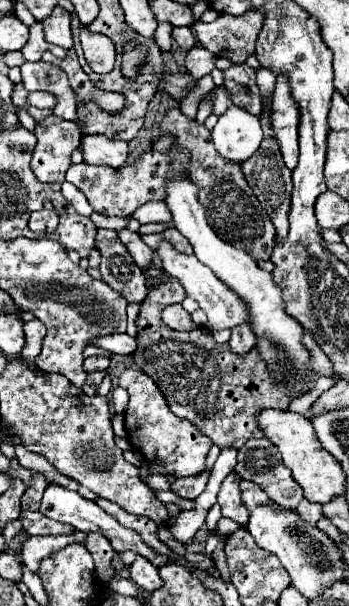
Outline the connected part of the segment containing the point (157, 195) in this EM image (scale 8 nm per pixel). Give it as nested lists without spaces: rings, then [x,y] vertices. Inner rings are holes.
[[[143,153],[133,165],[123,165],[121,169],[113,167],[101,167],[101,165],[89,165],[81,161],[79,165],[71,165],[67,171],[67,181],[79,187],[85,197],[89,199],[91,207],[101,215],[115,215],[115,217],[127,217],[133,215],[137,207],[149,201],[163,199],[165,195],[165,167],[169,163],[167,153]]]

